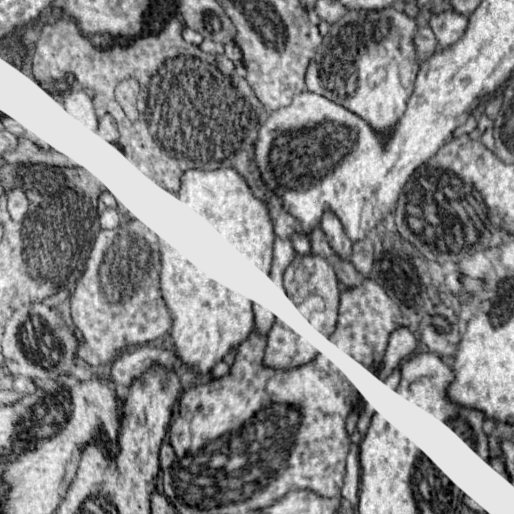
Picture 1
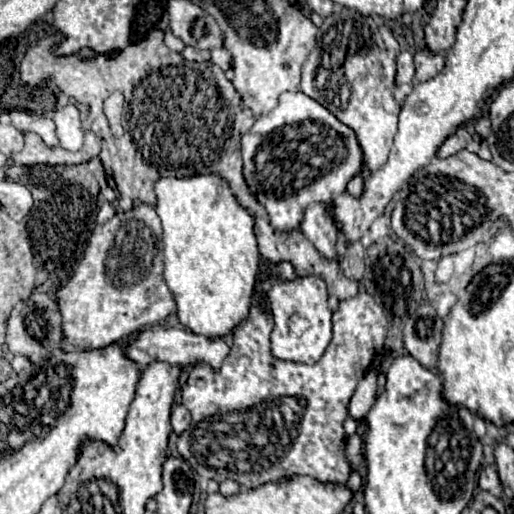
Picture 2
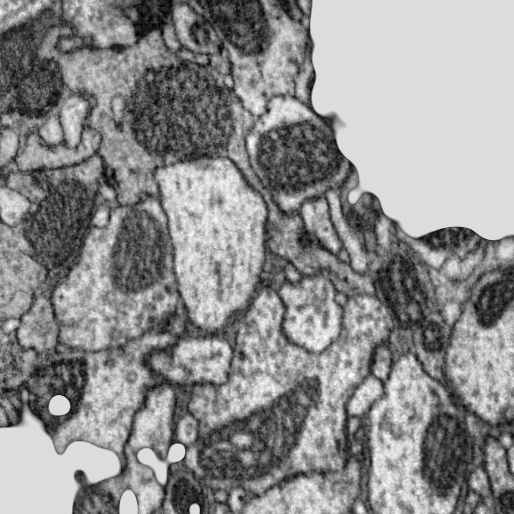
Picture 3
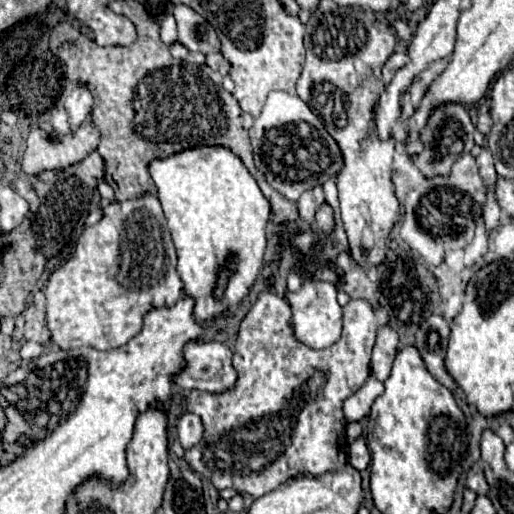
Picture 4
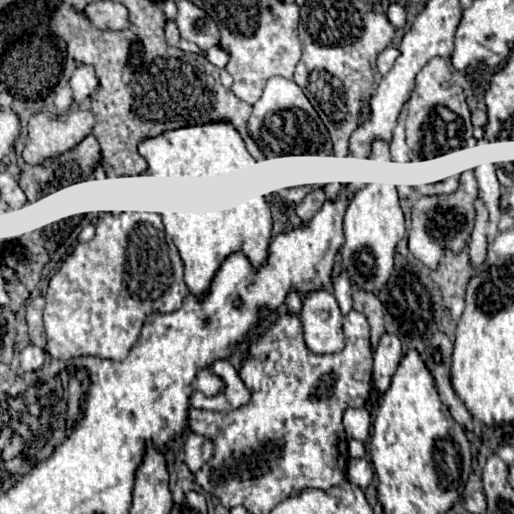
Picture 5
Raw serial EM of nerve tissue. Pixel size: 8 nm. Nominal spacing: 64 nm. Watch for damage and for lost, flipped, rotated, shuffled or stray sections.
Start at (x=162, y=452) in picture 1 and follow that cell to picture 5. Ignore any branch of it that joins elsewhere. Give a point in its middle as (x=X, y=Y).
(x=199, y=451)

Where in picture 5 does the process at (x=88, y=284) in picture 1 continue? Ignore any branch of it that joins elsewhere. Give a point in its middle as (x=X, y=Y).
(x=96, y=306)

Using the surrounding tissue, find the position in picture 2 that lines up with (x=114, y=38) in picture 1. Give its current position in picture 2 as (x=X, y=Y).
(x=97, y=55)

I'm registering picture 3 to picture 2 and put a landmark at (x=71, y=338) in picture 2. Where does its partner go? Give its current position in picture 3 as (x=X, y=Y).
(x=78, y=341)

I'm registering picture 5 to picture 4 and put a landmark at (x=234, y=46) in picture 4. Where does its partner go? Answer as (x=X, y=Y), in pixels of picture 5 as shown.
(x=232, y=38)

